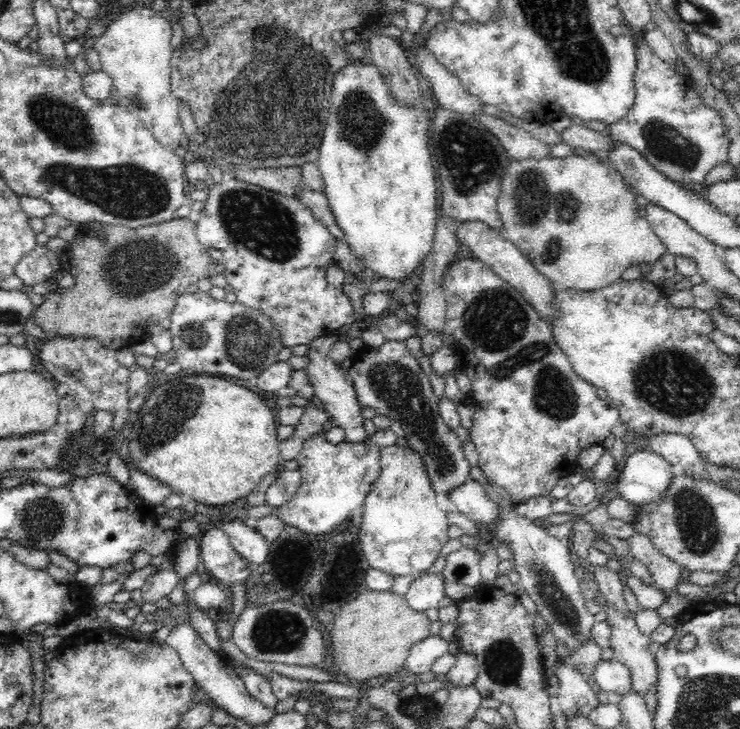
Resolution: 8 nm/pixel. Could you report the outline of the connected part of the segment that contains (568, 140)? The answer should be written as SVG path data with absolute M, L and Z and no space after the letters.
M572 124L561 132L561 142L572 148L598 152L610 150L614 139L606 132L601 133L583 125Z

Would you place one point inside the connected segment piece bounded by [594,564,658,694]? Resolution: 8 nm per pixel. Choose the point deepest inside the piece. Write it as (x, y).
(631, 647)

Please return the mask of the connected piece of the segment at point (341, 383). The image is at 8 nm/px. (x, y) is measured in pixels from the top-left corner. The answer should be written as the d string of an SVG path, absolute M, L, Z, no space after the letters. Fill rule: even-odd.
M331 334L329 337L320 337L312 340L308 344L310 351L304 356L304 359L308 361L304 370L307 373L308 381L314 387L314 396L318 396L324 405L324 410L338 423L338 427L346 431L347 442L360 443L364 442L368 437L364 429L364 418L360 413L363 406L358 404L358 400L355 400L354 385L351 384L349 372L344 370L341 364L334 363L334 360L330 359L329 356L330 348L339 341L339 337Z

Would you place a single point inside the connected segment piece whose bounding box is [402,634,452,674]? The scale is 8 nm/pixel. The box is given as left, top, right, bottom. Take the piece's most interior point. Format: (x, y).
(422, 655)

